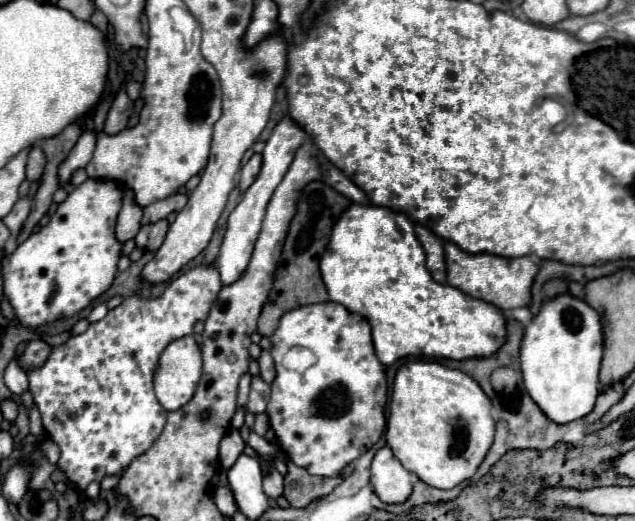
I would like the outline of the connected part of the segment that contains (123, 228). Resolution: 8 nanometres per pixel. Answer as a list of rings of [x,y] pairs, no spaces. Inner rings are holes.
[[[127,190],[123,196],[123,208],[117,216],[117,228],[115,228],[119,242],[127,242],[135,238],[135,234],[141,228],[141,214],[143,210],[133,204],[133,194]]]

